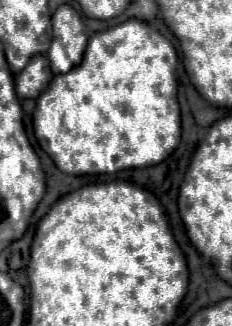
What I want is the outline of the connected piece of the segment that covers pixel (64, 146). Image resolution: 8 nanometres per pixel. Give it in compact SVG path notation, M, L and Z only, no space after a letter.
M127 20L111 30L97 32L85 50L81 64L67 74L53 76L49 88L37 98L33 128L39 146L65 174L111 174L127 168L143 168L163 162L179 144L181 116L175 77L177 52L153 26Z

